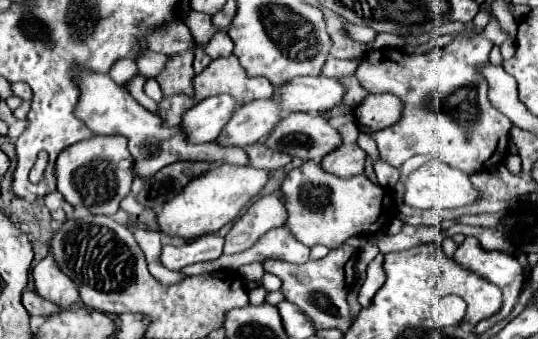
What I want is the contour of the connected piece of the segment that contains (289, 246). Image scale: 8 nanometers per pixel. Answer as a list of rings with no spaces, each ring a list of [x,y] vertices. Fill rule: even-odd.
[[[280,226],[272,232],[266,232],[250,250],[236,254],[236,256],[222,256],[216,262],[201,262],[186,266],[182,272],[188,276],[214,272],[214,270],[234,269],[237,270],[250,262],[264,262],[268,258],[292,262],[292,264],[304,264],[304,260],[310,258],[310,248],[300,244],[288,228]]]

